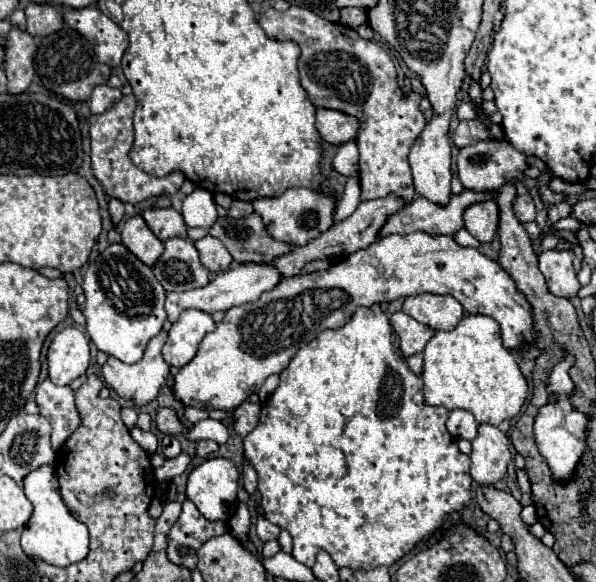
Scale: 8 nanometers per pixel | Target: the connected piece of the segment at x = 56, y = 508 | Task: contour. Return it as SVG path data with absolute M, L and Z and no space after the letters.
M45 464L37 468L37 472L29 472L29 476L25 476L23 480L23 486L25 486L25 496L33 504L33 516L27 522L25 534L21 534L23 550L29 556L41 558L53 566L69 566L73 562L83 560L89 552L89 532L87 526L77 518L73 518L67 506L63 504L53 466Z

